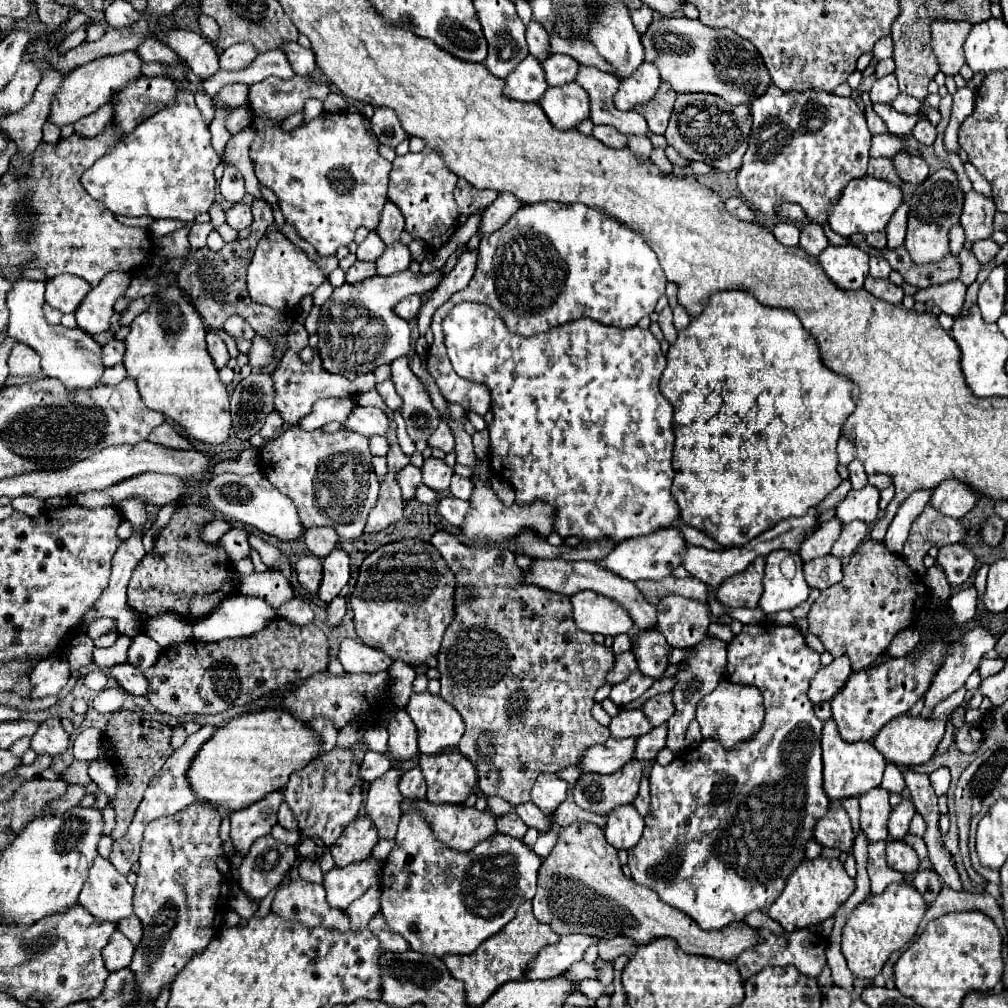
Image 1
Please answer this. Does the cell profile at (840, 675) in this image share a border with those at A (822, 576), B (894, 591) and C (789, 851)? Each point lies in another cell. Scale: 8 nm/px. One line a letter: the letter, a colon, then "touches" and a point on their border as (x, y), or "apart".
A: apart
B: touches (848, 659)
C: touches (809, 685)

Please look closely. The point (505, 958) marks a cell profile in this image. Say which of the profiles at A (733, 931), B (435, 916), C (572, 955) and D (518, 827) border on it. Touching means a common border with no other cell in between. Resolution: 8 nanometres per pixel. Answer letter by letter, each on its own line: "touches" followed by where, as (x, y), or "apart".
A: touches (541, 921)
B: touches (491, 935)
C: touches (537, 953)
D: apart

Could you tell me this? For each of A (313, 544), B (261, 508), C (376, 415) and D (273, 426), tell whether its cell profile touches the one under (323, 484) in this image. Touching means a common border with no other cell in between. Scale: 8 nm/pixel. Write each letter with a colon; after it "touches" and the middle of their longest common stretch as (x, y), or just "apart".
A: touches (328, 527)
B: touches (286, 495)
C: touches (356, 432)
D: touches (273, 438)

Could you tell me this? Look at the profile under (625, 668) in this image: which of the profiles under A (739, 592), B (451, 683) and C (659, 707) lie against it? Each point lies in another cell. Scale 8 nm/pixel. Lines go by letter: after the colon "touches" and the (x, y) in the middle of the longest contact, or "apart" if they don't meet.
A: apart
B: touches (610, 668)
C: apart

